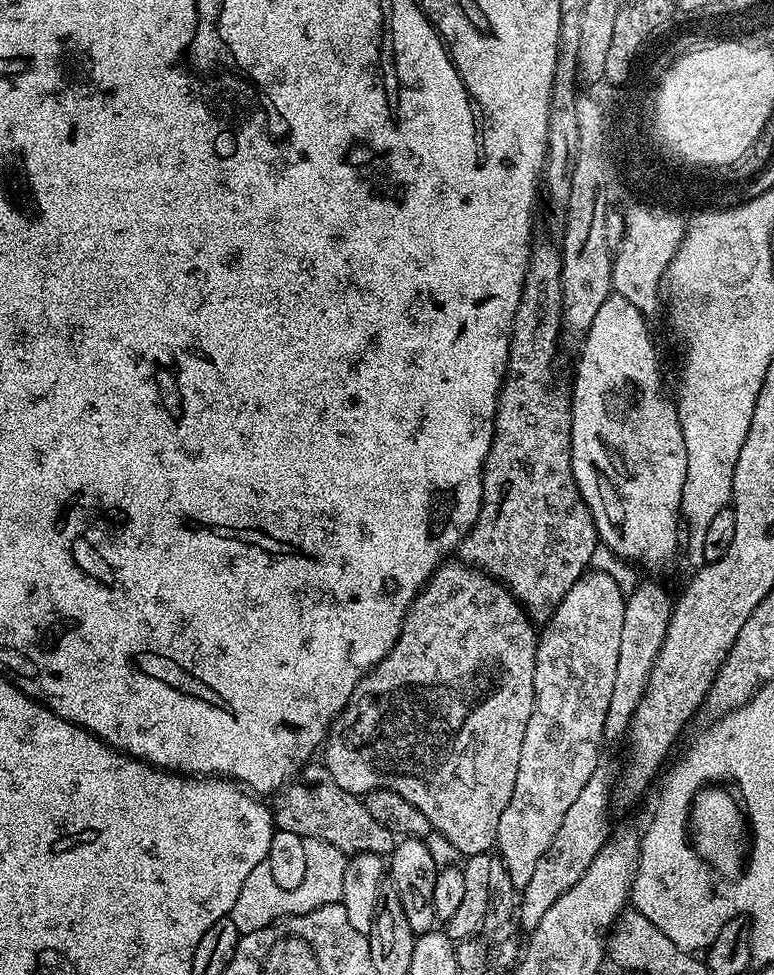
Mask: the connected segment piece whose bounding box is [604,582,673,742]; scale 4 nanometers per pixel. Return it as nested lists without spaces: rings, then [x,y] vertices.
[[[640,582],[633,593],[626,596],[624,617],[622,618],[622,643],[618,646],[618,667],[616,667],[614,686],[610,693],[610,707],[606,710],[605,741],[612,742],[627,733],[634,710],[638,702],[642,702],[642,694],[646,690],[646,682],[650,678],[650,670],[654,666],[654,658],[664,641],[666,626],[672,616],[670,596],[664,593],[660,584]]]

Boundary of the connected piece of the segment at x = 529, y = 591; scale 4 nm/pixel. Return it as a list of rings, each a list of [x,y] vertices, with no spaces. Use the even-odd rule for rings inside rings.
[[[537,243],[530,254],[530,262],[526,270],[526,278],[522,286],[522,298],[518,302],[518,310],[512,319],[512,341],[508,347],[508,368],[504,372],[504,384],[500,388],[500,397],[496,403],[496,421],[494,422],[494,434],[490,442],[488,457],[484,463],[484,477],[482,478],[482,506],[478,518],[472,529],[464,535],[460,541],[458,556],[463,563],[491,576],[493,580],[500,581],[521,604],[524,605],[529,617],[537,625],[543,626],[554,614],[554,610],[562,602],[566,590],[578,582],[578,578],[589,571],[592,555],[598,549],[598,537],[594,518],[586,506],[586,502],[580,496],[578,486],[574,482],[572,473],[572,401],[569,393],[552,385],[552,363],[556,360],[560,333],[562,331],[562,309],[564,299],[560,293],[560,275],[562,274],[562,262],[560,261],[561,249],[552,244]]]

